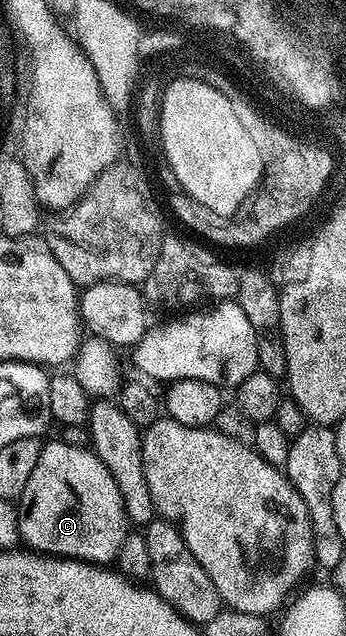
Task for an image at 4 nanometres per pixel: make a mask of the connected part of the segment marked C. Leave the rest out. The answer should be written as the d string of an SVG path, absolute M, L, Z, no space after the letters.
M55 438L52 444L44 443L41 458L37 458L37 466L29 483L19 495L17 511L20 541L30 551L44 552L46 556L62 556L65 560L110 565L121 550L121 542L125 542L129 531L125 506L121 502L121 490L117 490L113 474L105 470L105 462L101 462L101 458L97 458L90 447L67 445L60 438Z

